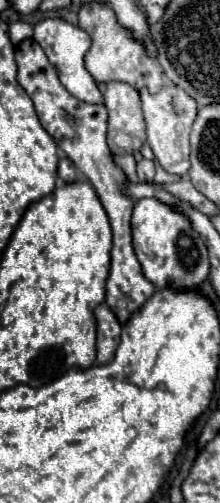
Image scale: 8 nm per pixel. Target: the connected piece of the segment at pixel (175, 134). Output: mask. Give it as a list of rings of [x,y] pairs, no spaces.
[[[168,82],[162,86],[158,94],[150,94],[148,90],[140,90],[142,96],[142,110],[144,110],[144,122],[146,122],[146,132],[148,132],[148,144],[156,156],[156,160],[164,166],[166,172],[184,176],[190,168],[190,144],[188,144],[188,134],[192,128],[192,122],[196,118],[196,100],[188,96],[180,86]]]

